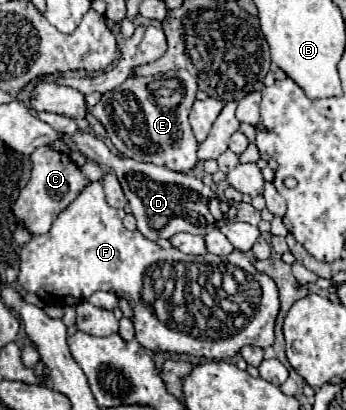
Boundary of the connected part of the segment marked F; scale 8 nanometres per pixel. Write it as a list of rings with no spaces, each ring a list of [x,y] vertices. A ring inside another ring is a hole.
[[[90,182],[80,196],[62,210],[56,220],[52,222],[52,228],[42,236],[32,236],[30,244],[26,244],[20,252],[20,276],[18,282],[26,292],[34,292],[42,296],[44,304],[56,304],[56,306],[76,306],[82,300],[88,300],[94,292],[116,292],[120,298],[126,298],[134,310],[134,328],[136,328],[136,340],[146,350],[162,350],[162,352],[176,352],[176,354],[190,354],[196,358],[206,360],[226,360],[234,358],[242,346],[260,346],[268,348],[274,342],[274,322],[280,310],[278,300],[278,288],[276,282],[272,284],[272,278],[266,274],[260,274],[250,258],[234,250],[228,254],[228,264],[234,264],[238,268],[244,268],[248,274],[248,282],[240,286],[238,294],[224,296],[222,286],[212,286],[210,278],[214,272],[214,254],[204,256],[190,256],[176,248],[160,248],[156,242],[144,238],[138,230],[126,230],[122,226],[124,210],[116,210],[106,204],[102,182]],[[146,266],[148,266],[148,292],[144,292],[144,278],[146,278]]]

